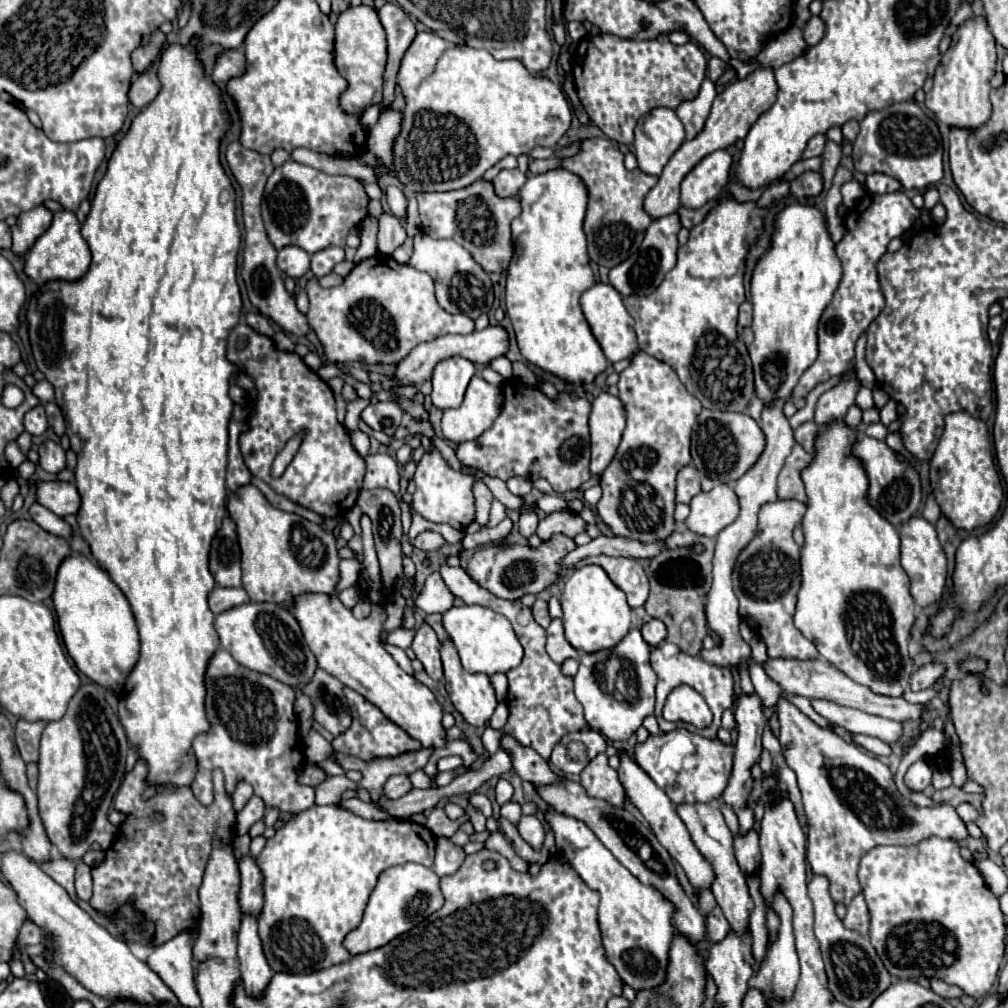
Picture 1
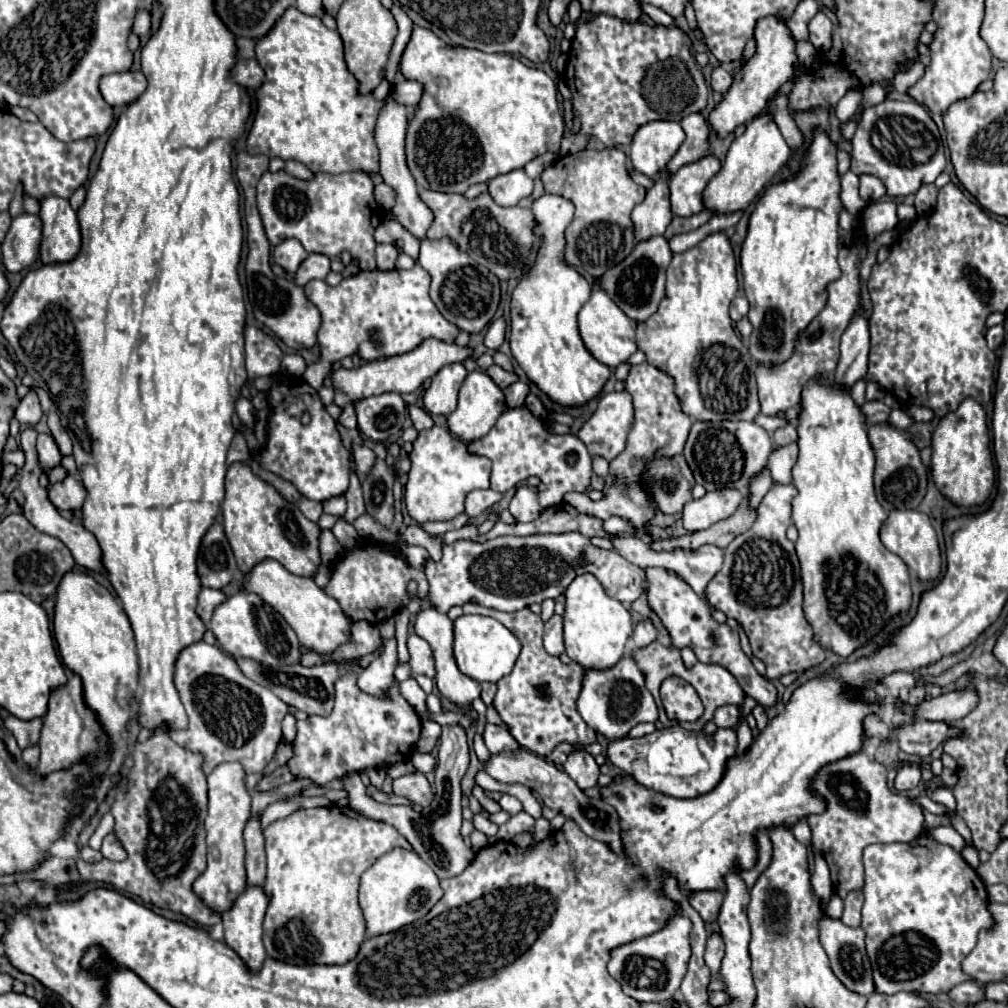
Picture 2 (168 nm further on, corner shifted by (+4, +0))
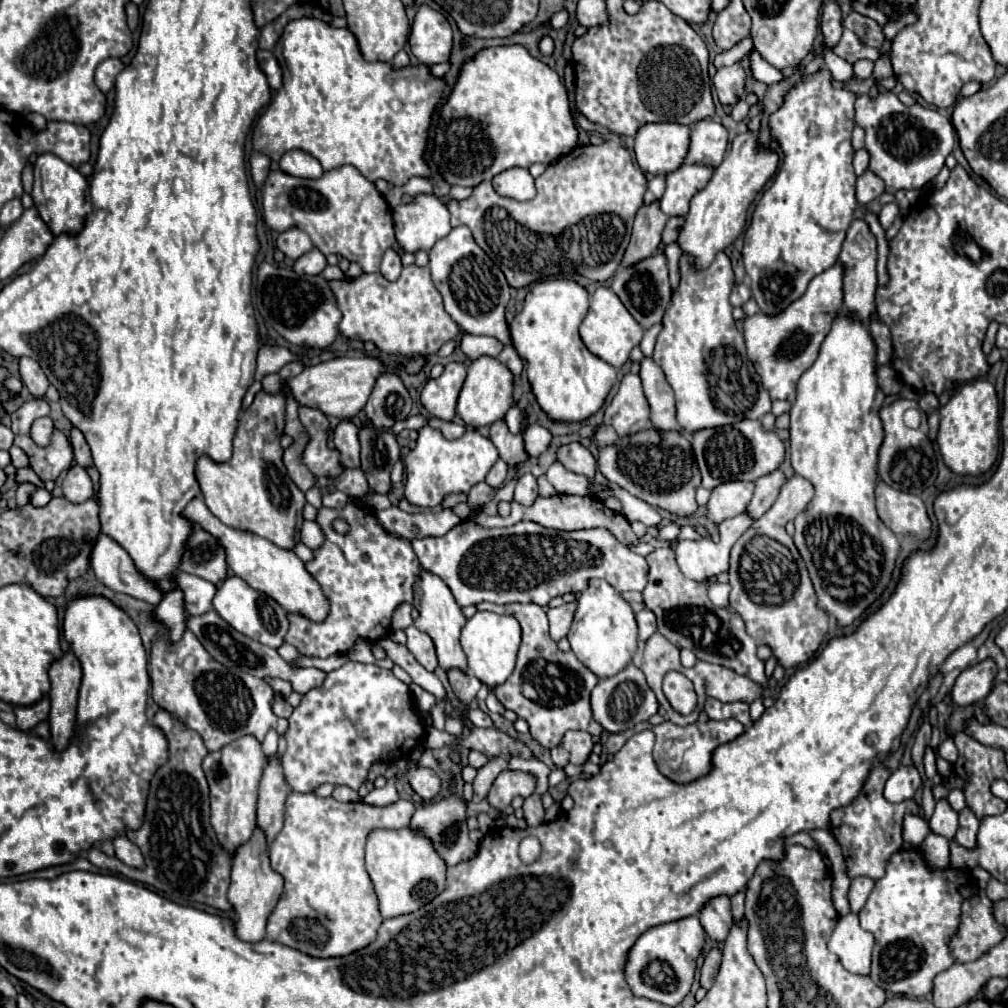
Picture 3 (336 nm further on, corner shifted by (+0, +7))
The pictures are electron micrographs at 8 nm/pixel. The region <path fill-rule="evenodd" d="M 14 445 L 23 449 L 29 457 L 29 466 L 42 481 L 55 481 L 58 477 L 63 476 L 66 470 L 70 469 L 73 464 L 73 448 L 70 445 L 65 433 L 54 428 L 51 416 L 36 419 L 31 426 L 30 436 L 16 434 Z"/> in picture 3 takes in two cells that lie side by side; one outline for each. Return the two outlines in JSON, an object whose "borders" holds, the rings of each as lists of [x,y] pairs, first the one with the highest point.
{"borders":[[[[51,416],[36,419],[31,426],[31,439],[40,447],[47,447],[54,435],[54,425]]],[[[54,428],[54,435],[51,439],[51,443],[49,443],[47,447],[40,447],[33,442],[31,436],[21,434],[16,434],[14,445],[23,449],[24,453],[29,457],[30,468],[33,469],[38,477],[41,477],[41,480],[44,482],[55,481],[58,477],[63,476],[63,473],[70,469],[74,461],[73,448],[70,445],[68,437],[57,428]]]]}

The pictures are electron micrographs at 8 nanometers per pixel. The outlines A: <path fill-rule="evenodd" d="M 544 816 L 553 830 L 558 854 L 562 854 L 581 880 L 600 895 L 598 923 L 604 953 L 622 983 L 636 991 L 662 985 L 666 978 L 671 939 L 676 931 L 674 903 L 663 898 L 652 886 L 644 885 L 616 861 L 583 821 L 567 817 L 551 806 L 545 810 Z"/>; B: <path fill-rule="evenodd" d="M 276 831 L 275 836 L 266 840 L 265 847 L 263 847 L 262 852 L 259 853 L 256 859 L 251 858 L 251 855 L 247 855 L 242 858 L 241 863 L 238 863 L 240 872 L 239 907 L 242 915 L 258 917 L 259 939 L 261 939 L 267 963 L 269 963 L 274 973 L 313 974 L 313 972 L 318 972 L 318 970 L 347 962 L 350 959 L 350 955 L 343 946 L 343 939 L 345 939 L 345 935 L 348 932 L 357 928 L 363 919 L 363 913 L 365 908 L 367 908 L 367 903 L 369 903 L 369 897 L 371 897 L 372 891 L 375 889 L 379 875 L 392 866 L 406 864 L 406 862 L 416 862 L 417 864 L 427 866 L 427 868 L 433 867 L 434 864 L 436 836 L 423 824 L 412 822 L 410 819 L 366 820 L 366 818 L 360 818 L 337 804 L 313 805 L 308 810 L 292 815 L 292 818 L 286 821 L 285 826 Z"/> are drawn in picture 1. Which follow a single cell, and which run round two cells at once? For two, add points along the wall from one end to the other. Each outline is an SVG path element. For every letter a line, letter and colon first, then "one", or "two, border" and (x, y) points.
A: one
B: two, border (256, 859), (255, 863), (262, 874), (263, 888), (263, 904), (258, 917)

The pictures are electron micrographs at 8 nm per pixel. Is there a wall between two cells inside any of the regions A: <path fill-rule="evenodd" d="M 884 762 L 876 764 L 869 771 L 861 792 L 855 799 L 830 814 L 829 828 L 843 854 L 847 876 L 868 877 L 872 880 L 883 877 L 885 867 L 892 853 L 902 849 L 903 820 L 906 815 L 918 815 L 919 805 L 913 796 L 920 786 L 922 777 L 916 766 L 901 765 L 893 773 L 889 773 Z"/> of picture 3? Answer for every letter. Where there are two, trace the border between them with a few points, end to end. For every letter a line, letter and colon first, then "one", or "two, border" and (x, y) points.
A: two, border (889, 773), (884, 783), (883, 795), (891, 802), (912, 798)

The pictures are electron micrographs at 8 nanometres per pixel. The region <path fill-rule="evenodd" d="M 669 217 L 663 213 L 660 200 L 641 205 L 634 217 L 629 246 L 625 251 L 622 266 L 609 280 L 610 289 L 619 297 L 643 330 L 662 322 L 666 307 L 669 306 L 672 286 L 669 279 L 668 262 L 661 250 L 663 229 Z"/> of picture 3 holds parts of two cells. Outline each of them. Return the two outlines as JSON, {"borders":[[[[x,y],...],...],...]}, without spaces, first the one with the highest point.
{"borders":[[[[660,200],[641,205],[634,217],[632,234],[622,266],[636,263],[636,260],[645,259],[661,249],[667,220],[669,217],[661,210]]],[[[661,249],[645,259],[636,260],[636,263],[620,266],[608,284],[643,330],[662,322],[663,314],[670,303],[672,286],[667,257]]]]}

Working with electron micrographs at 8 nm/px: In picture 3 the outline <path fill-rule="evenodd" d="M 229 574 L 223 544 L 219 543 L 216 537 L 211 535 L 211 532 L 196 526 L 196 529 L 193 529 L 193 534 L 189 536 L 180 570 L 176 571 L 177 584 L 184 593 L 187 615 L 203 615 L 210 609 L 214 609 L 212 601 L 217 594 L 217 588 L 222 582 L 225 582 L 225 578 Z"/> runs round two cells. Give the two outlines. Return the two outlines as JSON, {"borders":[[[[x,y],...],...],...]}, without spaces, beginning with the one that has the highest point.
{"borders":[[[[196,526],[189,536],[180,570],[220,586],[230,574],[223,544],[211,532]]],[[[181,570],[176,571],[176,580],[184,593],[187,615],[203,615],[210,609],[214,609],[212,601],[217,594],[218,586],[203,577],[184,573]]]]}

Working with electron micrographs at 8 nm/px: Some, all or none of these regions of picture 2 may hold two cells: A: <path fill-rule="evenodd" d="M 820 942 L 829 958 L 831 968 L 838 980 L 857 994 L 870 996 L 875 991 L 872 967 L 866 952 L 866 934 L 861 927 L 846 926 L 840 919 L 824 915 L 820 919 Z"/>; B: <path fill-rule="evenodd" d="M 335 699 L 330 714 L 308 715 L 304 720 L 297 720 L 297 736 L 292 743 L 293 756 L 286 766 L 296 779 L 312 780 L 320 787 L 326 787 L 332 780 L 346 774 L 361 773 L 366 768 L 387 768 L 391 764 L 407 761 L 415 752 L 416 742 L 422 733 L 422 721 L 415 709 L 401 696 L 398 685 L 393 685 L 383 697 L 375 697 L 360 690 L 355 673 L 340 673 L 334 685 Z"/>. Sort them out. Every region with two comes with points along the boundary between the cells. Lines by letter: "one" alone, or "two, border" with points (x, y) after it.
A: one
B: one

